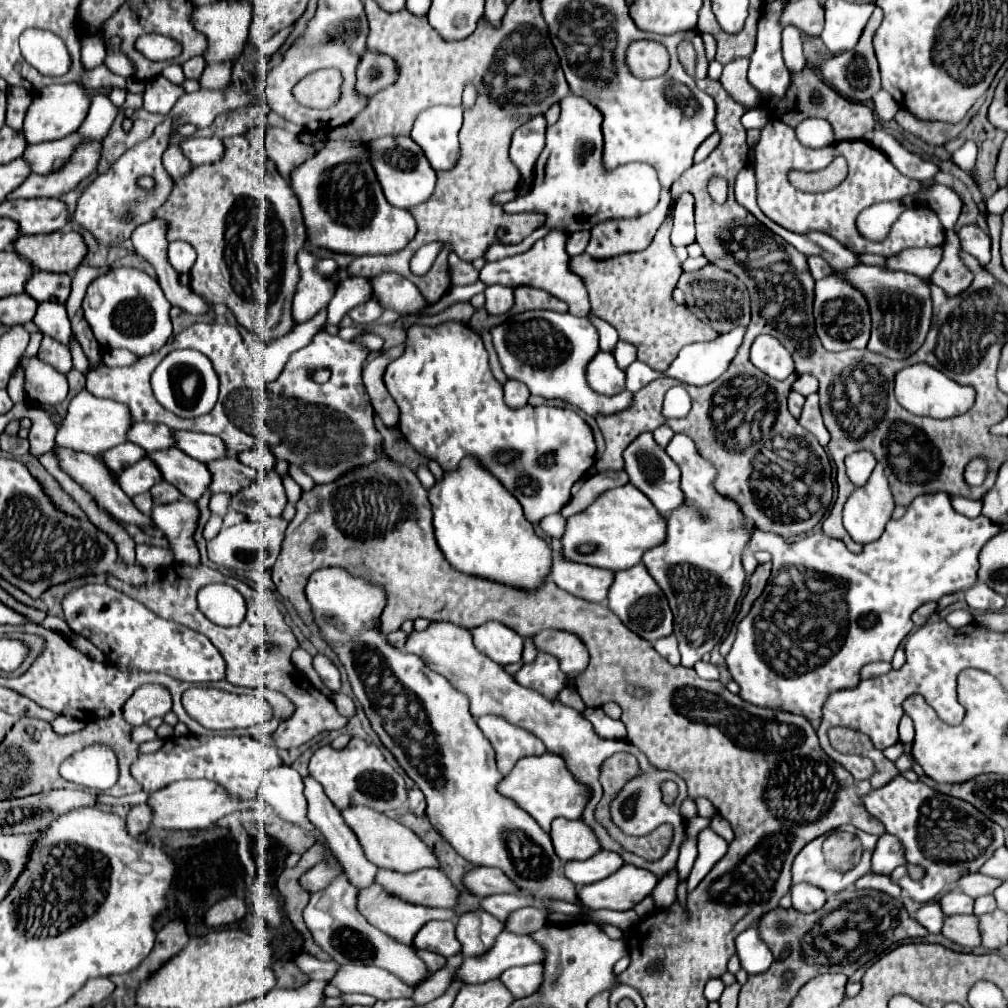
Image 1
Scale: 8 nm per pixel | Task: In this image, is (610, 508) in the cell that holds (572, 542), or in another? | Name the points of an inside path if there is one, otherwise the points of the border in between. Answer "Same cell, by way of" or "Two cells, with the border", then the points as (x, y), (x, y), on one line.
Same cell, by way of (574, 540), (610, 519)

